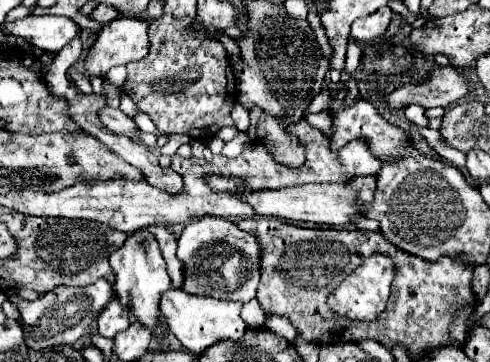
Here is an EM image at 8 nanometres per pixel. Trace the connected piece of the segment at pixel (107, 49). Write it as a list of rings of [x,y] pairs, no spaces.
[[[120,16],[106,24],[88,52],[84,72],[104,76],[112,66],[142,60],[150,48],[148,22],[136,16]]]

